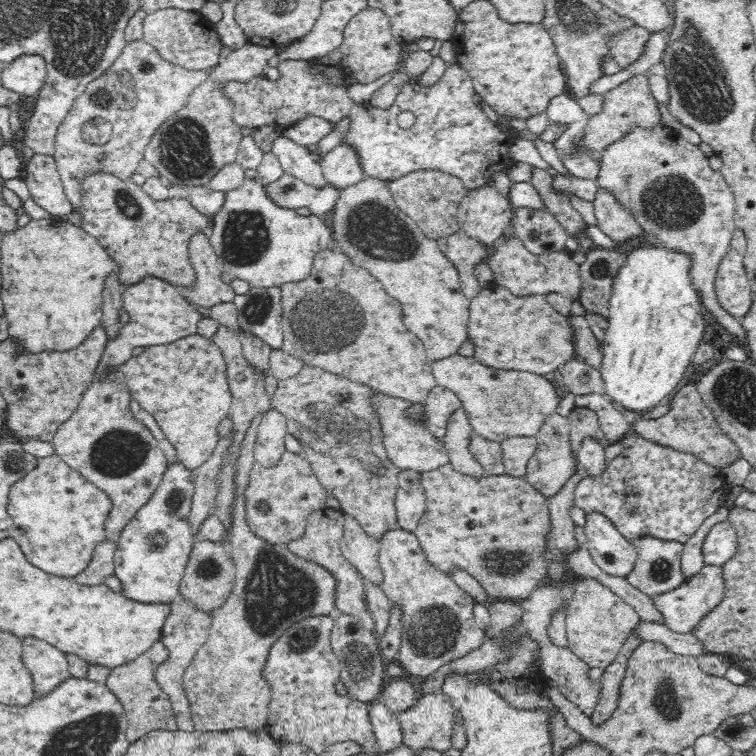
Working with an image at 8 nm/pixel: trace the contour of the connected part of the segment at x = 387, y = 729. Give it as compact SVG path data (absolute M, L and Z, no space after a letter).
M380 702L367 706L370 722L373 726L373 733L379 746L379 752L390 752L390 750L402 746L402 742L404 742L404 739L402 739L402 729L395 715Z

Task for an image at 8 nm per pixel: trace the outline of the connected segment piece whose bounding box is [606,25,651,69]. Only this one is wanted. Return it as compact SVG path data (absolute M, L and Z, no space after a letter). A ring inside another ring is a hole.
M634 25L624 32L620 32L617 35L612 36L610 40L606 40L611 48L611 58L618 63L621 69L626 69L630 64L634 64L644 49L642 48L648 38L650 38L648 29Z

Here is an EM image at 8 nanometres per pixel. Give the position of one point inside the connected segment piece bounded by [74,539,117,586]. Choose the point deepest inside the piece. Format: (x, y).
(101, 566)

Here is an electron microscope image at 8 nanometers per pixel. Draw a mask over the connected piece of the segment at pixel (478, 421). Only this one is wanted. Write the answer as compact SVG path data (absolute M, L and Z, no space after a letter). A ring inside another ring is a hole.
M458 354L430 364L436 384L456 394L474 433L486 440L501 443L506 438L535 436L546 417L556 413L561 401L554 381L546 379L544 375L492 369L473 357Z

